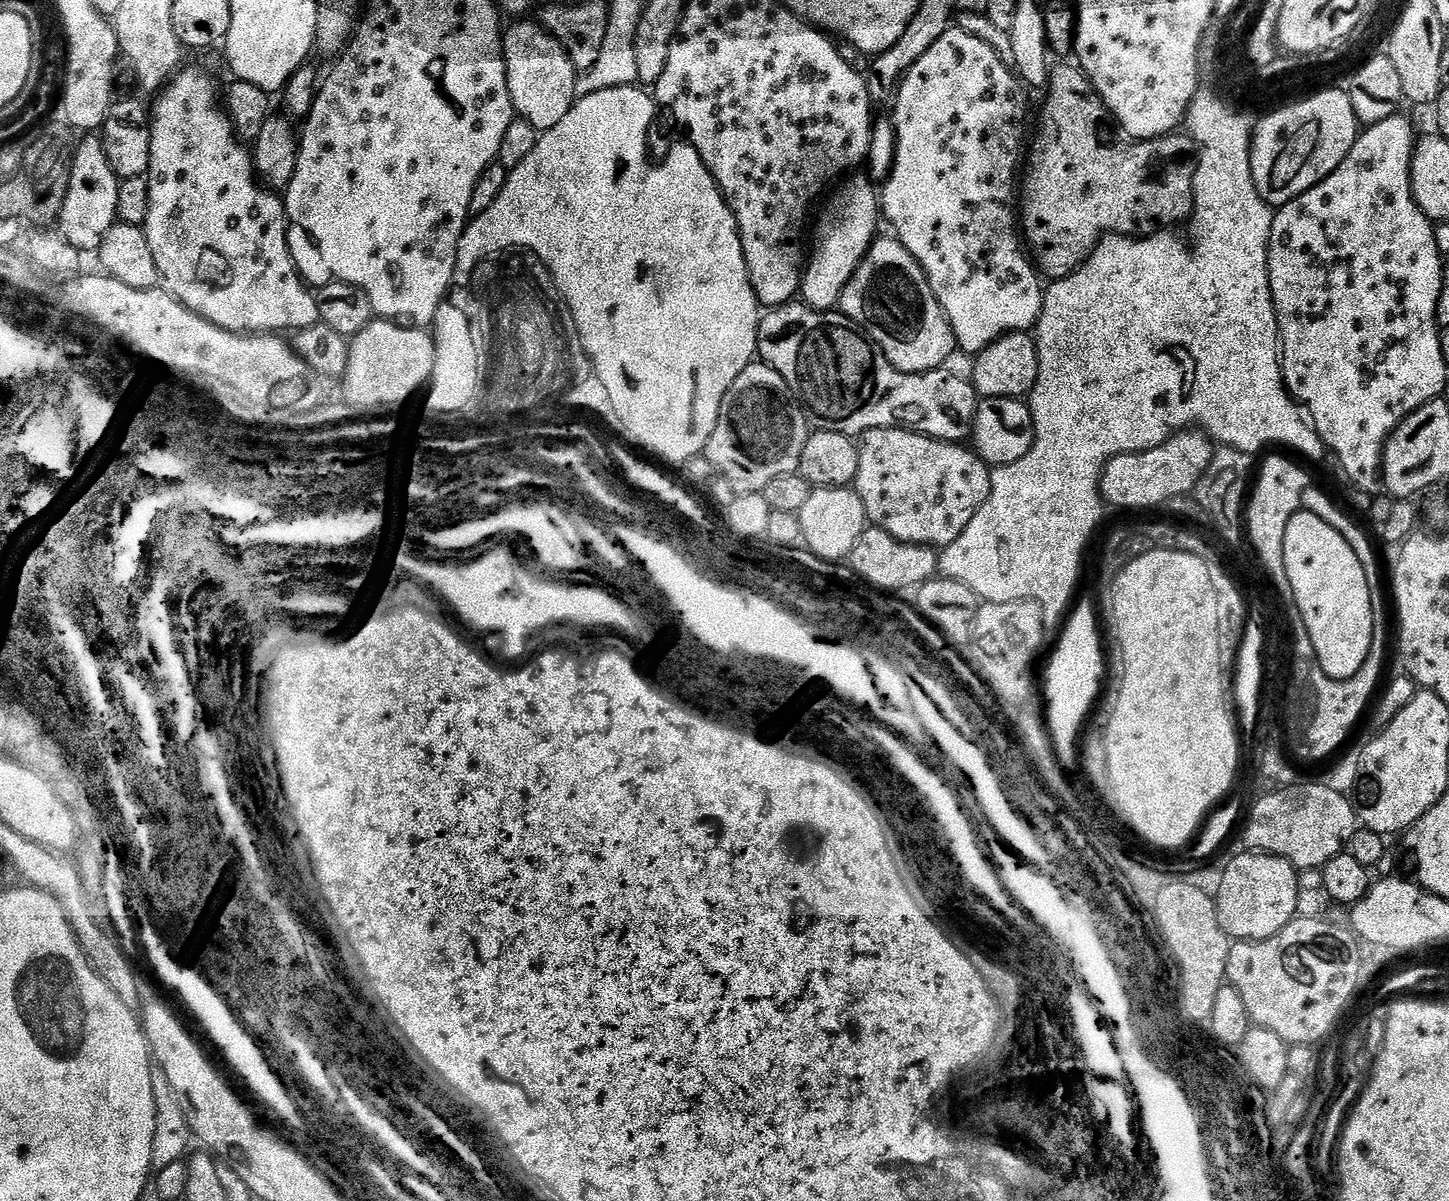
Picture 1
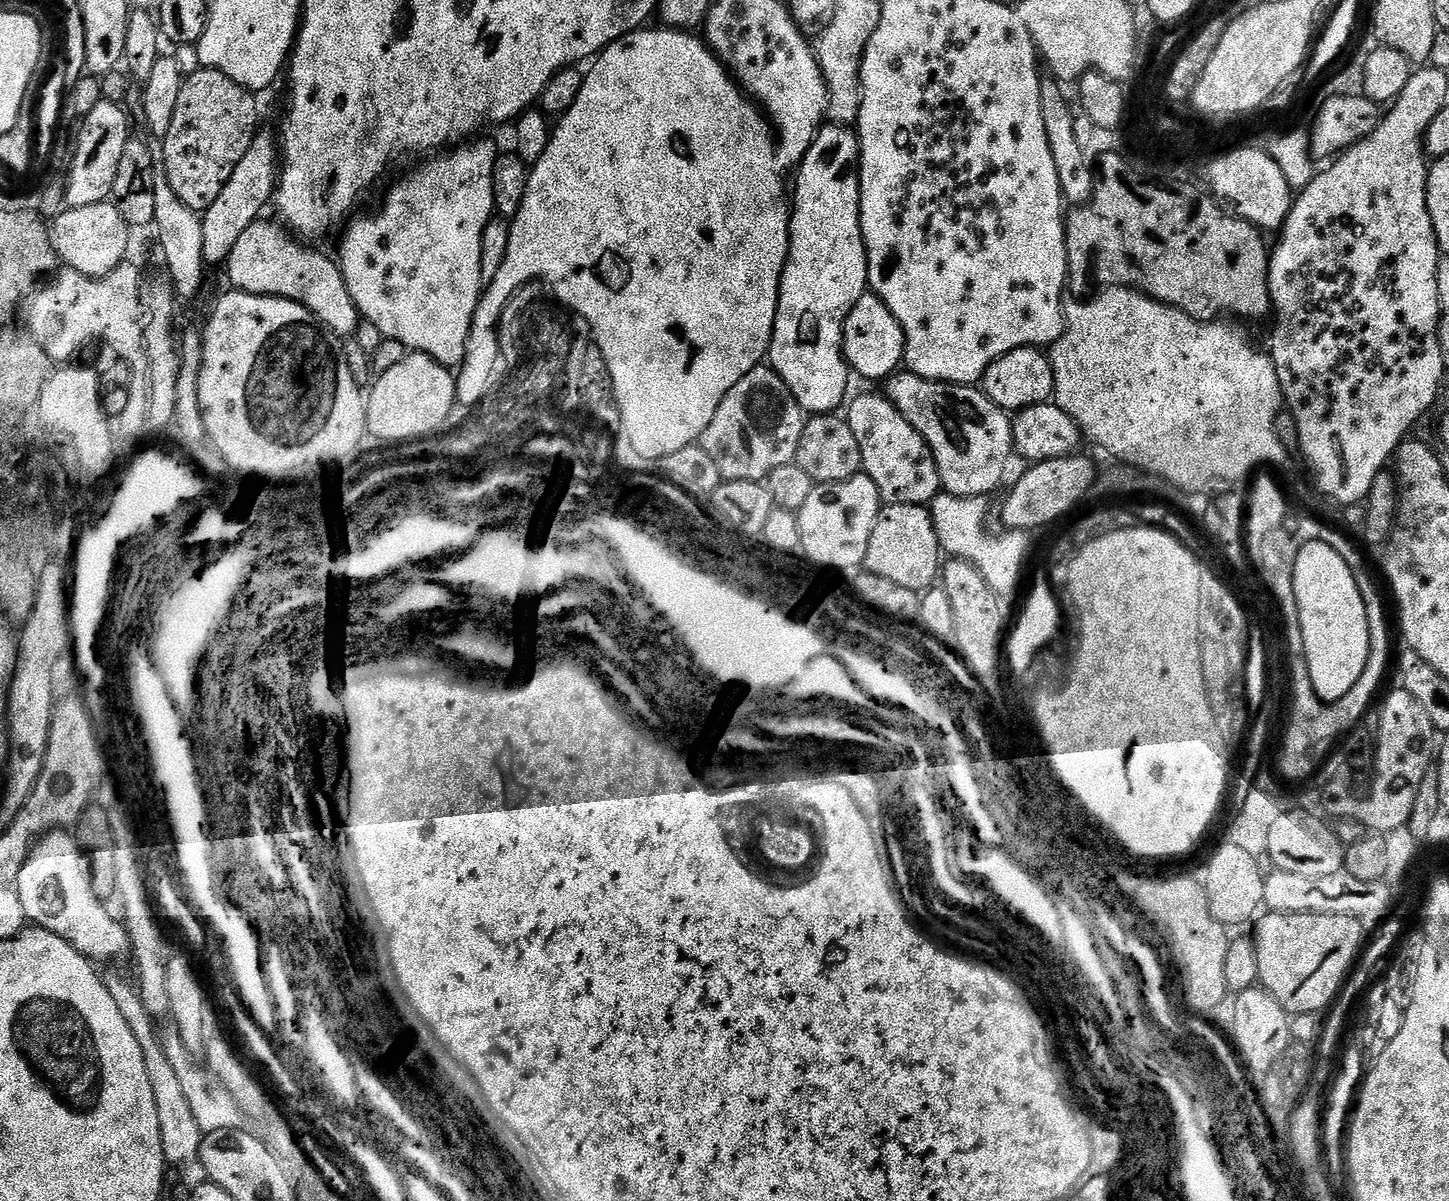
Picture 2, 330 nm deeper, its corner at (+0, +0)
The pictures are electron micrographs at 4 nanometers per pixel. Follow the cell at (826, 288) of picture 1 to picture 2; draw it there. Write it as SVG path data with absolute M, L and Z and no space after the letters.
M825 123L817 132L810 150L806 150L806 154L802 158L802 162L795 169L796 172L796 192L790 196L790 230L788 231L788 257L786 258L786 266L784 273L780 279L780 297L778 298L778 310L774 318L774 330L772 331L772 341L768 347L767 363L782 378L782 382L786 382L786 386L790 390L790 394L794 394L794 398L798 402L798 406L804 409L808 414L832 414L837 411L836 408L840 403L845 403L848 392L848 376L850 377L850 369L848 361L844 359L844 323L850 314L850 310L854 310L854 306L869 291L868 287L868 263L866 262L866 246L862 238L862 222L860 221L860 178L858 175L858 165L860 162L860 137L856 135L851 127L843 124Z

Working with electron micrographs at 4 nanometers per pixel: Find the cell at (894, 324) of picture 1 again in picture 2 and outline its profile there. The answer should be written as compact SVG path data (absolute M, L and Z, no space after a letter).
M865 294L850 310L844 323L844 359L853 373L865 376L868 380L887 381L904 364L904 331L890 314L886 302L875 294Z

